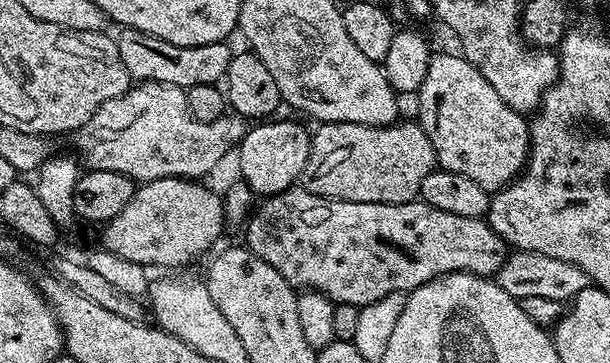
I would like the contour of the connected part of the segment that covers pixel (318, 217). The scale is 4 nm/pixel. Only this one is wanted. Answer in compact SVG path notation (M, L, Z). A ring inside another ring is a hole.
M293 185L287 187L282 193L267 196L261 203L255 208L254 214L246 223L246 230L248 229L247 250L253 251L258 257L262 257L262 261L266 261L266 265L274 265L274 269L278 269L278 273L282 273L284 280L294 289L317 291L318 294L326 296L335 304L345 303L346 305L354 305L359 308L365 307L374 301L382 301L382 297L386 297L390 293L413 291L415 287L426 285L426 281L436 279L440 275L449 275L451 271L468 271L471 275L492 277L495 276L497 271L502 269L504 260L510 254L508 244L504 242L502 237L498 237L498 233L494 233L494 229L488 224L487 218L458 217L458 213L446 213L446 209L434 209L434 205L423 201L413 201L411 203L355 203L354 201L338 201L337 199L327 199L321 195L310 193L302 185Z

